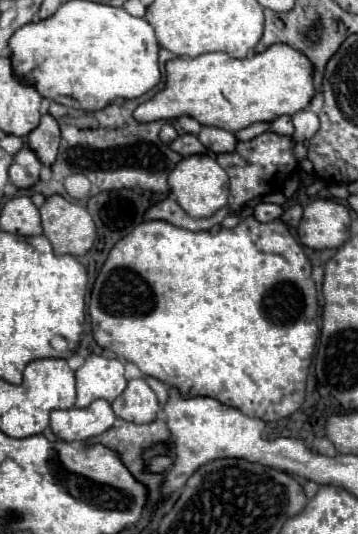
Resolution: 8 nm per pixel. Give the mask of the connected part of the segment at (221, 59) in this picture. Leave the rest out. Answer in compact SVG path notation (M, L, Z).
M277 43L265 53L247 59L233 59L227 53L203 53L199 57L175 57L165 63L165 89L155 93L149 101L141 103L133 117L139 123L159 119L193 117L201 125L221 127L225 131L241 131L259 121L271 121L281 115L295 115L311 101L313 79L311 63Z

